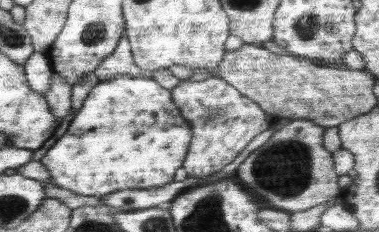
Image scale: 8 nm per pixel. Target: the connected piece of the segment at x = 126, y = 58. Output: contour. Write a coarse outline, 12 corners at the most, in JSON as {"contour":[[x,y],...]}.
{"contour":[[124,30],[116,50],[95,69],[99,81],[142,75]]}

